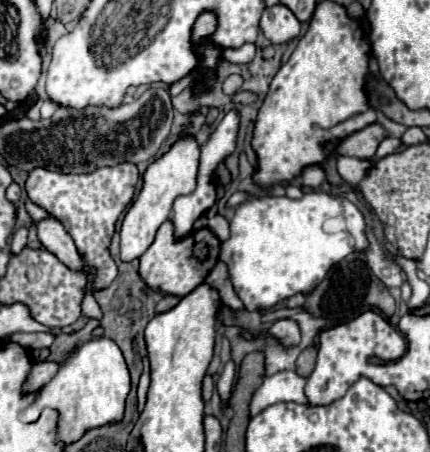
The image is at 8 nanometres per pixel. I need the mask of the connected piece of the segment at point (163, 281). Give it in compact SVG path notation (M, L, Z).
M166 221L158 229L156 239L150 245L150 249L140 257L140 271L138 273L140 273L142 281L148 285L148 289L160 289L164 293L184 297L184 295L192 293L198 285L204 283L206 275L218 261L218 253L220 253L220 241L208 229L194 231L190 237L176 241L174 227L170 221Z

